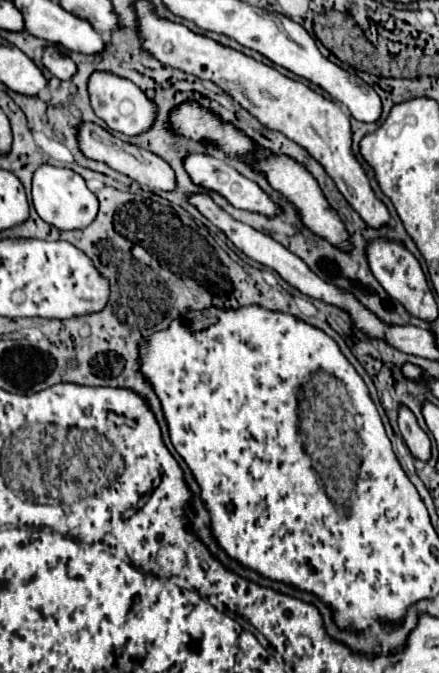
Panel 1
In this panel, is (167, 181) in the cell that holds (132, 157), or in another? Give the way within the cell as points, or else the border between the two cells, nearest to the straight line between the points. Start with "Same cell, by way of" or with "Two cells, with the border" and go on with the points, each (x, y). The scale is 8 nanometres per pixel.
Same cell, by way of (148, 170)

